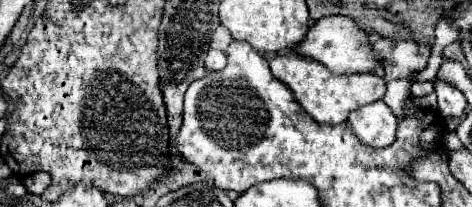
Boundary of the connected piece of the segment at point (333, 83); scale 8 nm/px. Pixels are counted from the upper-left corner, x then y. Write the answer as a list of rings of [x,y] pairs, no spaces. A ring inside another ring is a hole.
[[[288,53],[288,55],[278,55],[270,61],[272,75],[276,75],[284,85],[288,85],[300,101],[302,109],[316,119],[318,123],[328,123],[328,125],[338,125],[348,119],[348,113],[374,103],[384,97],[386,83],[382,77],[364,73],[364,75],[350,75],[350,77],[336,77],[336,73],[328,73],[326,65],[320,65],[320,61],[312,61],[310,57],[300,57],[298,53]]]

